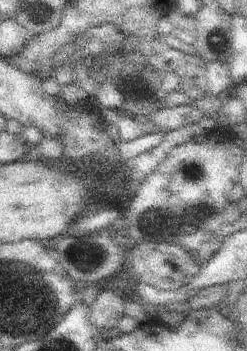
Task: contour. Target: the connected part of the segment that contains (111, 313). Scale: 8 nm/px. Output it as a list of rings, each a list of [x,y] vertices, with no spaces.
[[[100,290],[96,300],[88,306],[90,310],[90,320],[92,324],[102,332],[112,328],[118,328],[118,320],[124,316],[124,306],[126,306],[128,296],[122,296],[120,292],[114,290]]]

